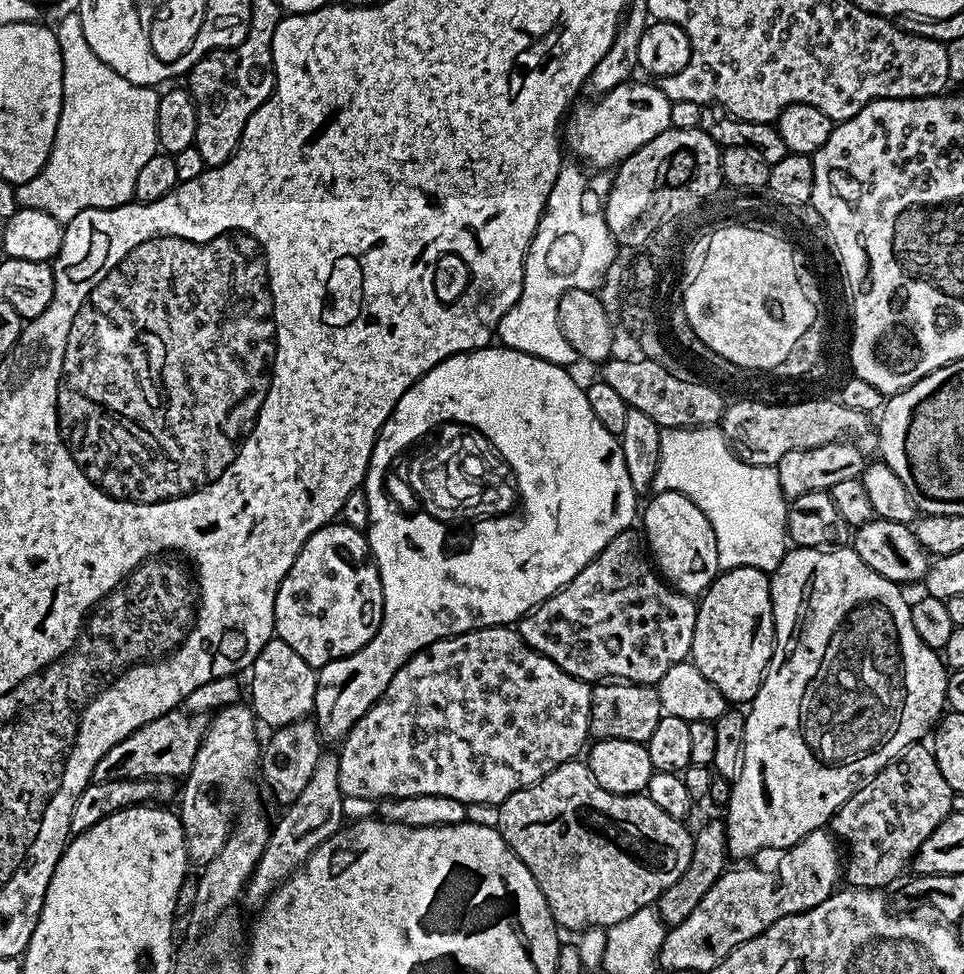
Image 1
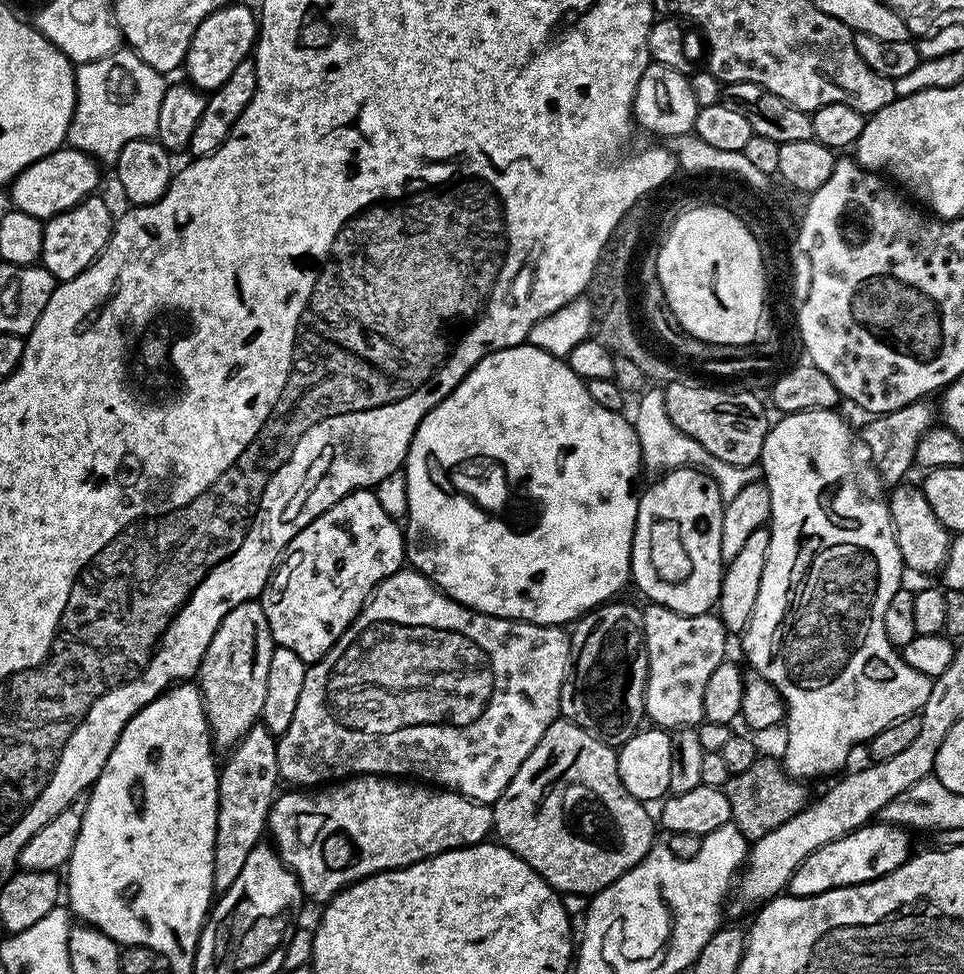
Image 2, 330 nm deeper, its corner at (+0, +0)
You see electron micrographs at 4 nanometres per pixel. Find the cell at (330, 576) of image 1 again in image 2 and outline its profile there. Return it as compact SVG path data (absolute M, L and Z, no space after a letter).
M361 490L342 498L323 512L310 526L293 538L282 553L267 588L262 593L266 622L270 622L273 645L294 650L298 658L311 666L321 660L338 638L356 620L372 592L390 574L401 571L405 563L404 533L401 525L382 510L375 491Z

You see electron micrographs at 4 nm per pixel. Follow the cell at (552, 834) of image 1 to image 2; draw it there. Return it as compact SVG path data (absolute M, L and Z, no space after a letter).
M557 718L546 730L546 734L542 734L542 738L538 742L538 746L534 746L534 750L530 750L530 754L526 758L526 762L522 762L522 766L518 766L518 774L514 774L514 778L510 778L510 782L506 786L506 790L502 790L502 794L492 808L492 823L494 825L494 836L499 843L510 849L518 858L522 858L535 872L546 881L551 888L556 889L557 893L565 894L569 892L572 896L584 896L583 898L591 898L597 892L601 892L606 886L610 886L610 882L614 882L618 878L622 878L622 874L626 874L634 866L638 866L642 862L642 858L657 843L658 824L652 816L647 812L645 801L634 798L634 794L630 794L630 790L626 790L626 786L622 786L622 778L618 774L618 762L616 757L617 749L610 744L603 744L598 738L594 738L594 734L590 734L586 730L582 730L582 726L578 726L574 722Z

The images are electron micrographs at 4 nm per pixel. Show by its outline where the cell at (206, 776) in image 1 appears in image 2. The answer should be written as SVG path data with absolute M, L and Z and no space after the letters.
M247 600L232 608L214 630L210 646L200 663L198 687L204 700L208 731L217 749L231 750L260 720L262 702L266 702L266 677L270 675L270 654L274 645L270 622L266 622L263 603Z

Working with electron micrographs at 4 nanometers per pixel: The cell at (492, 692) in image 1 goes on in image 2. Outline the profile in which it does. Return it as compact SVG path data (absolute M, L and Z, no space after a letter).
M401 570L390 574L390 578L383 580L374 589L355 622L340 635L338 642L334 642L332 649L309 667L306 682L302 682L302 695L298 697L290 730L283 732L276 742L280 775L285 781L289 780L292 786L324 786L357 774L375 774L381 778L415 778L449 792L459 792L461 796L467 796L478 804L491 805L500 797L502 790L506 790L510 778L518 774L518 766L526 762L530 750L538 746L542 734L546 734L548 727L560 716L562 682L568 673L571 645L569 633L563 627L487 616L485 612L475 612L473 608L452 600L421 572Z

